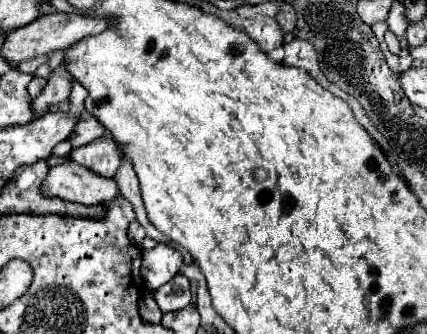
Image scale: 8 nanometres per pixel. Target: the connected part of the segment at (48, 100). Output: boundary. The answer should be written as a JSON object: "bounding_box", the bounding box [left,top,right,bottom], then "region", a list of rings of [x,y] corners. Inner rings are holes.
{"bounding_box":[32,65,70,117],"region":[[[60,65],[50,77],[48,77],[48,85],[44,87],[44,91],[32,99],[32,111],[36,117],[42,117],[44,111],[48,111],[50,105],[58,105],[62,101],[66,101],[70,95],[70,73],[66,71],[64,65]]]}

